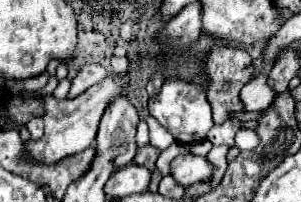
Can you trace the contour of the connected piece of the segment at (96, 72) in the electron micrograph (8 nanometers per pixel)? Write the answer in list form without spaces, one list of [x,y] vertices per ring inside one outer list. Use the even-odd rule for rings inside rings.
[[[85,65],[85,67],[77,73],[77,77],[71,81],[71,91],[69,91],[67,97],[77,97],[77,95],[81,95],[81,93],[87,91],[91,85],[103,81],[105,77],[107,77],[105,67],[101,67],[101,65]]]

